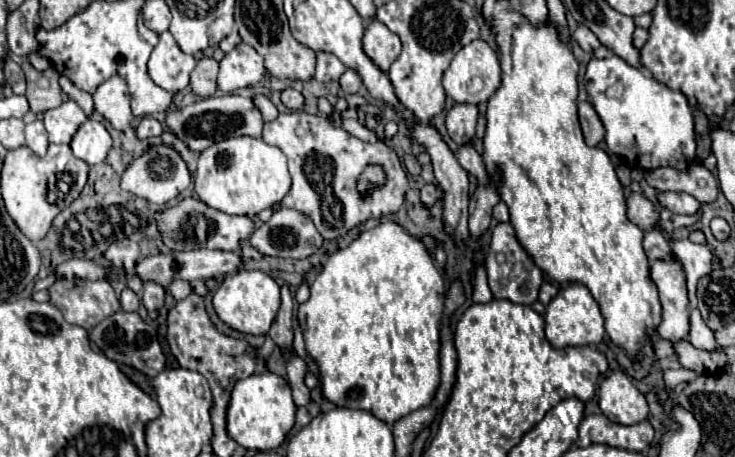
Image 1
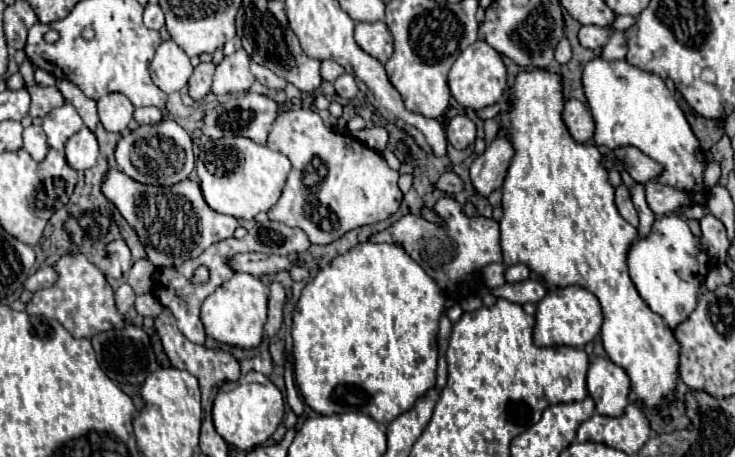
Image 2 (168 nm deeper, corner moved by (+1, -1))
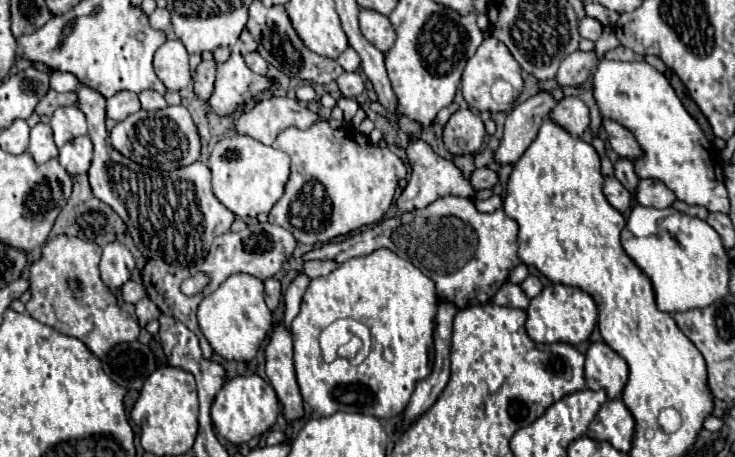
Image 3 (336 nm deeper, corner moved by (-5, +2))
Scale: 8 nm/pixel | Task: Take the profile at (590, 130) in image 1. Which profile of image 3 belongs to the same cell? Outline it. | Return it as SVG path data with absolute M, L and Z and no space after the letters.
M578 96L562 98L550 112L550 118L566 128L572 136L582 136L584 130L590 126L588 106Z

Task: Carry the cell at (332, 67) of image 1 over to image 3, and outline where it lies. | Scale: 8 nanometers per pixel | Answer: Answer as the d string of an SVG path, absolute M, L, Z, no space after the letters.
M348 48L346 52L342 52L336 62L338 62L346 72L356 72L356 70L360 68L360 56L358 56L358 52L356 52L354 48Z

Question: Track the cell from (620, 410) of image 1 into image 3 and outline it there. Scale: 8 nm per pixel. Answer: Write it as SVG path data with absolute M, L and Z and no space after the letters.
M594 342L586 352L586 386L590 390L604 390L610 400L618 398L628 382L628 364L608 344Z

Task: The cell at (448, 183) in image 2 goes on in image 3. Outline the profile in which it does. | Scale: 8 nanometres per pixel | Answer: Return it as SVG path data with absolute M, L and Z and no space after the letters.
M480 168L480 170L472 172L472 176L468 178L468 182L472 184L474 192L480 192L480 190L492 188L498 182L498 174L494 170L490 170L490 168Z

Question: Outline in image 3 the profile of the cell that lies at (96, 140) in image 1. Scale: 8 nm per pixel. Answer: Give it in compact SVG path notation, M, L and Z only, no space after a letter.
M78 136L60 148L58 156L60 164L68 170L68 174L84 174L92 162L92 140L88 136Z

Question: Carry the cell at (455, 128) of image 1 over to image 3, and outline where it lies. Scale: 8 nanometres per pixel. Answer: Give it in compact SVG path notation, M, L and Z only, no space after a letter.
M458 110L444 128L444 146L454 156L478 152L484 140L484 122L472 110Z

